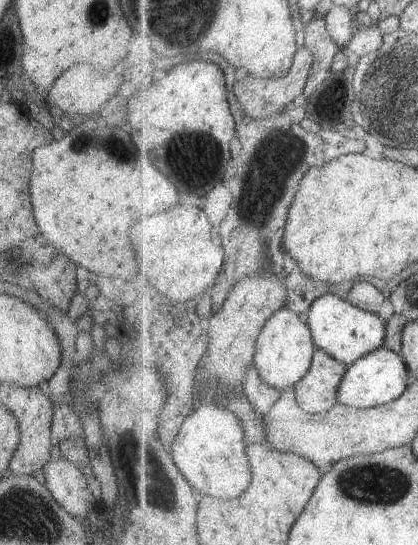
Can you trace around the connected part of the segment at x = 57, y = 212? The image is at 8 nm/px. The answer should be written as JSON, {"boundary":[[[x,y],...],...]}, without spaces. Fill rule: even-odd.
{"boundary":[[[85,117],[84,121],[80,124],[76,124],[72,131],[68,131],[62,139],[52,143],[44,144],[34,148],[31,153],[31,174],[29,177],[28,193],[30,193],[30,199],[32,199],[32,211],[34,211],[34,219],[36,219],[36,225],[40,227],[44,239],[50,243],[52,247],[61,251],[72,263],[76,266],[82,266],[86,268],[89,272],[94,272],[99,277],[101,276],[112,276],[117,279],[133,281],[137,278],[137,261],[134,257],[134,252],[132,251],[131,241],[129,238],[129,232],[131,226],[133,225],[134,219],[140,219],[140,217],[150,217],[150,215],[156,215],[156,213],[162,213],[172,209],[175,205],[178,205],[182,192],[178,191],[178,187],[162,173],[158,171],[151,161],[146,161],[141,157],[138,161],[134,159],[124,159],[124,157],[118,157],[114,151],[108,151],[108,145],[106,145],[106,137],[114,137],[112,133],[118,131],[114,126],[108,127],[108,124],[104,125],[102,121],[94,121],[90,117]]]}

